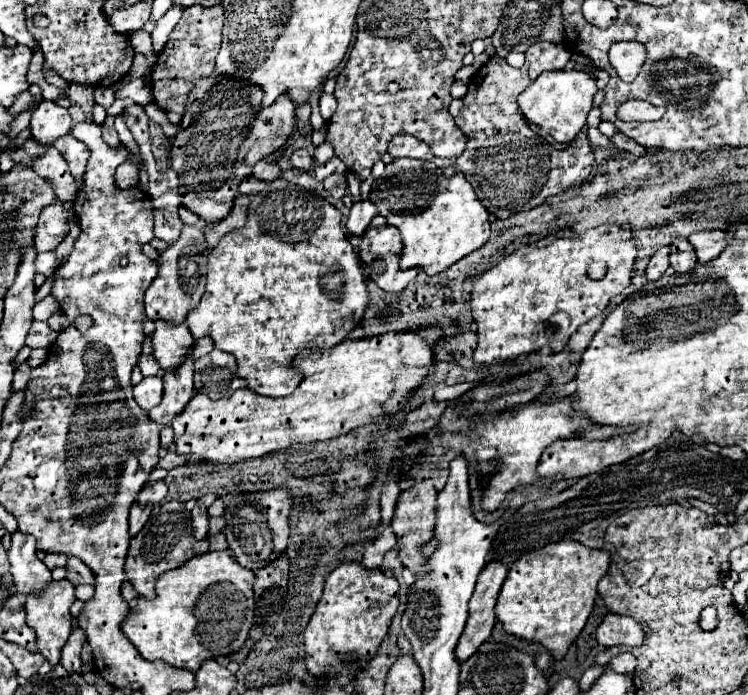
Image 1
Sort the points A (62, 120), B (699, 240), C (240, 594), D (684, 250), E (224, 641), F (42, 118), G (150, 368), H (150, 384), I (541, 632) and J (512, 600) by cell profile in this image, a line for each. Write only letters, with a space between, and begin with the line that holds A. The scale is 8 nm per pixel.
A F
B
C E
D
G
H
I J

